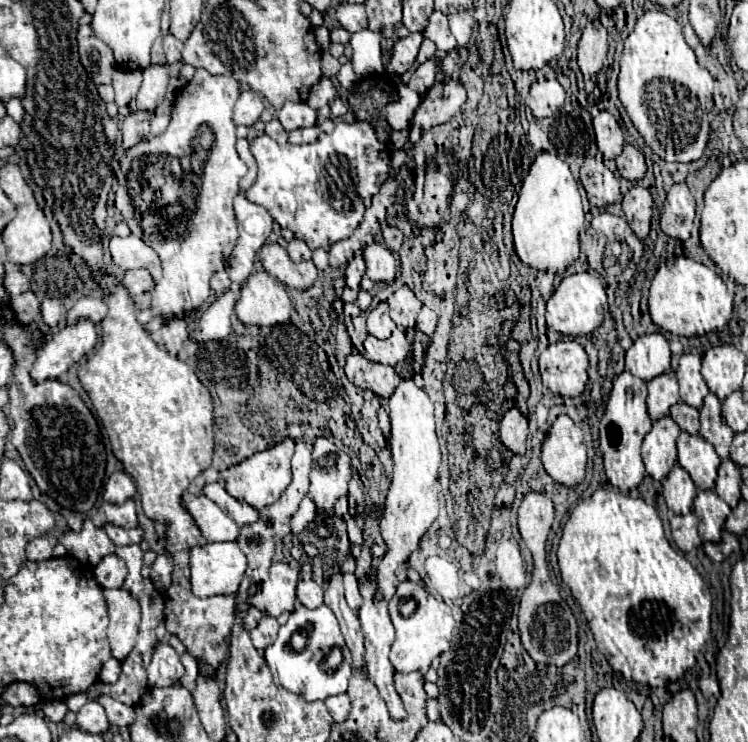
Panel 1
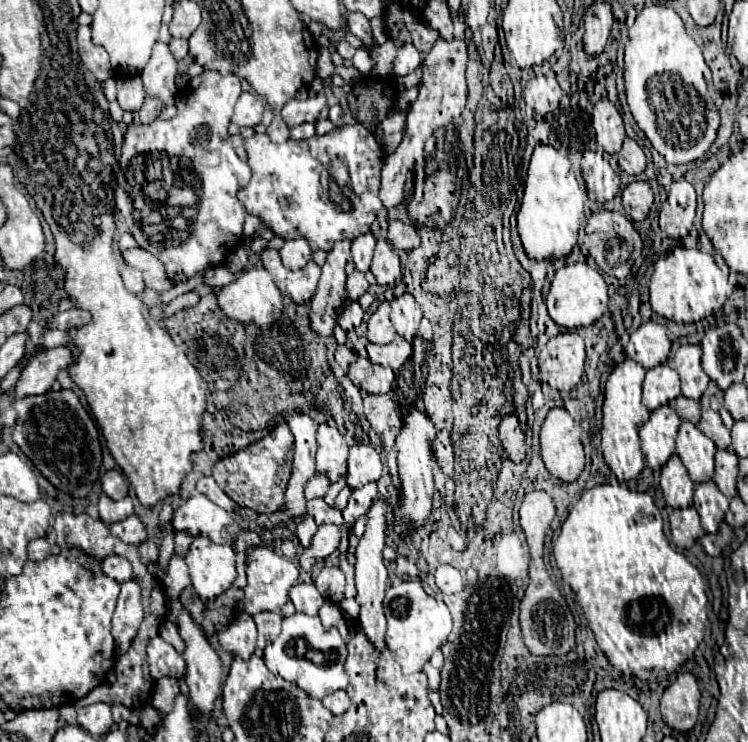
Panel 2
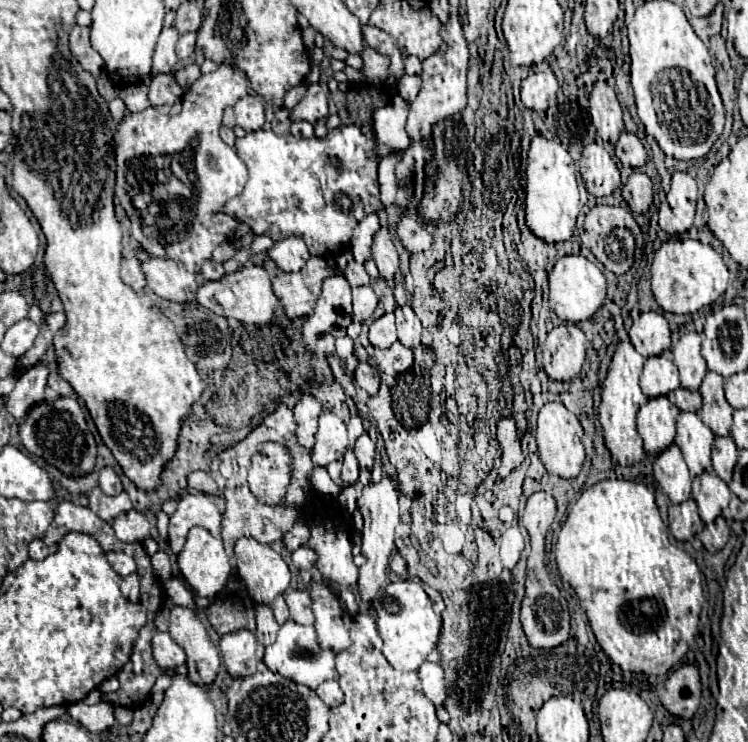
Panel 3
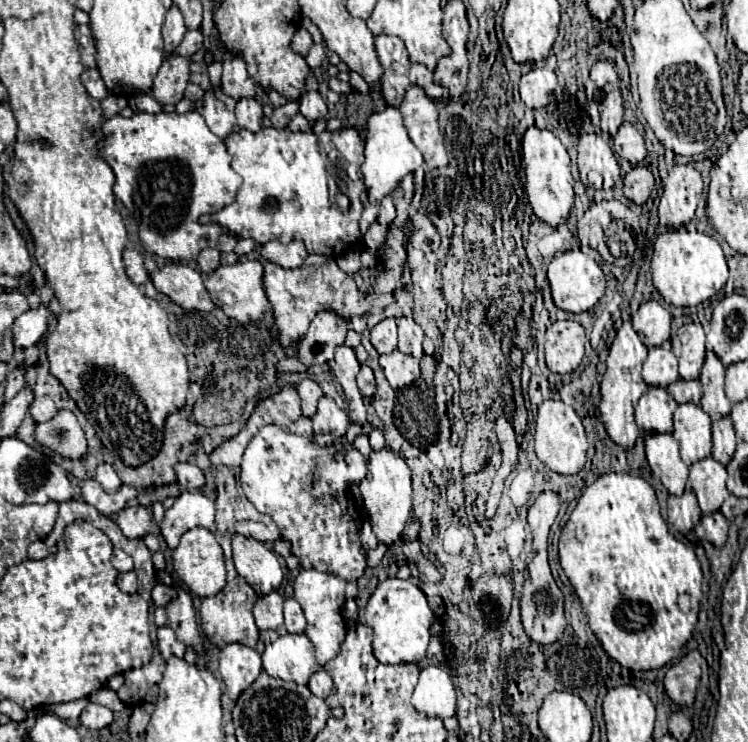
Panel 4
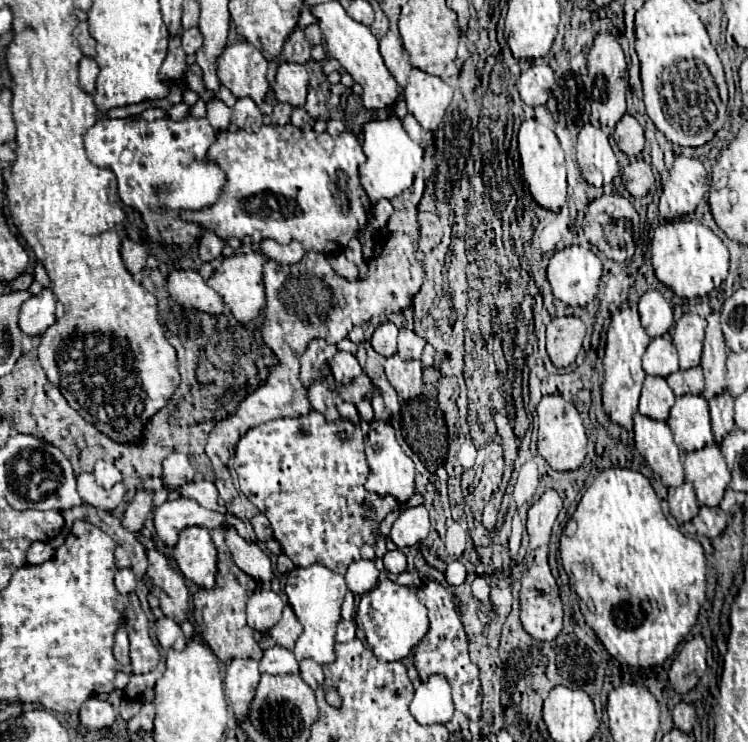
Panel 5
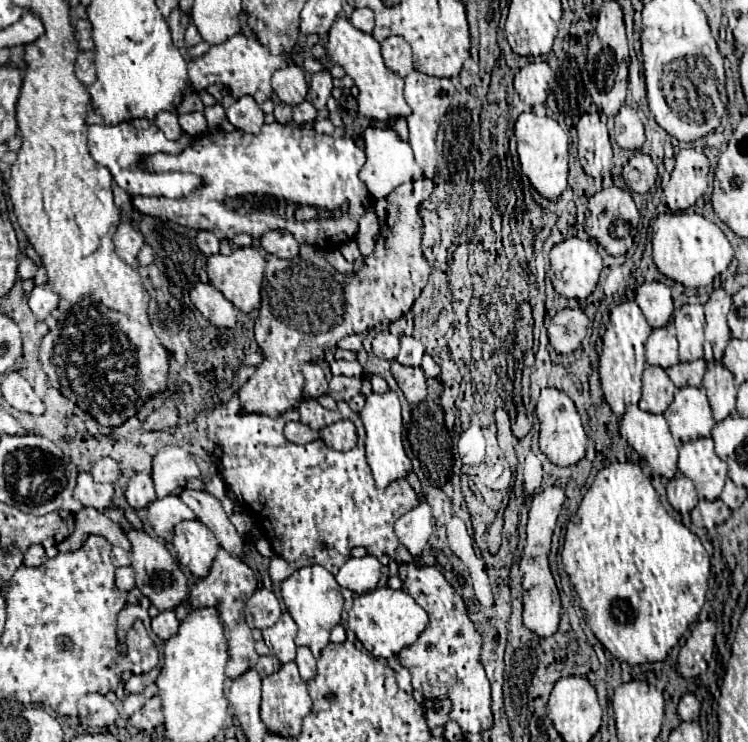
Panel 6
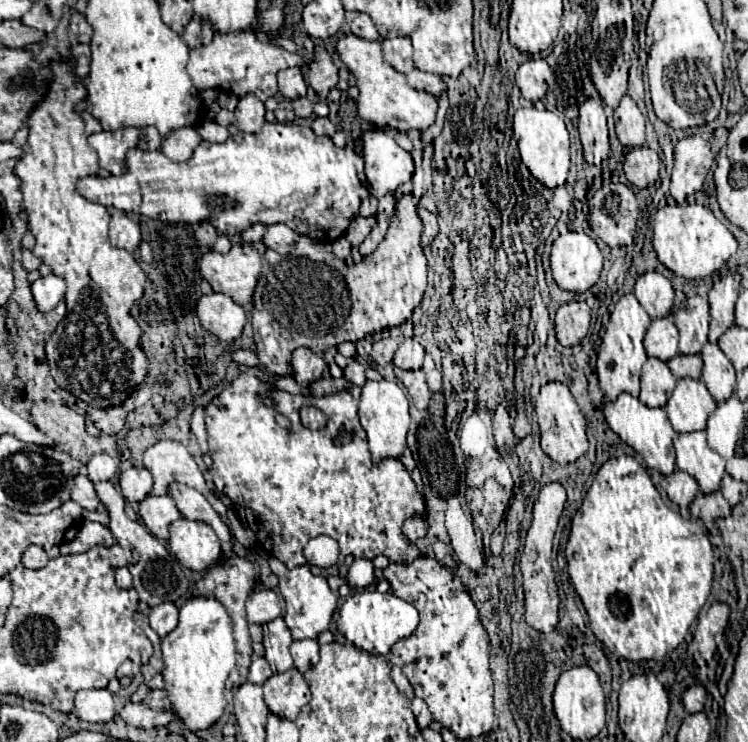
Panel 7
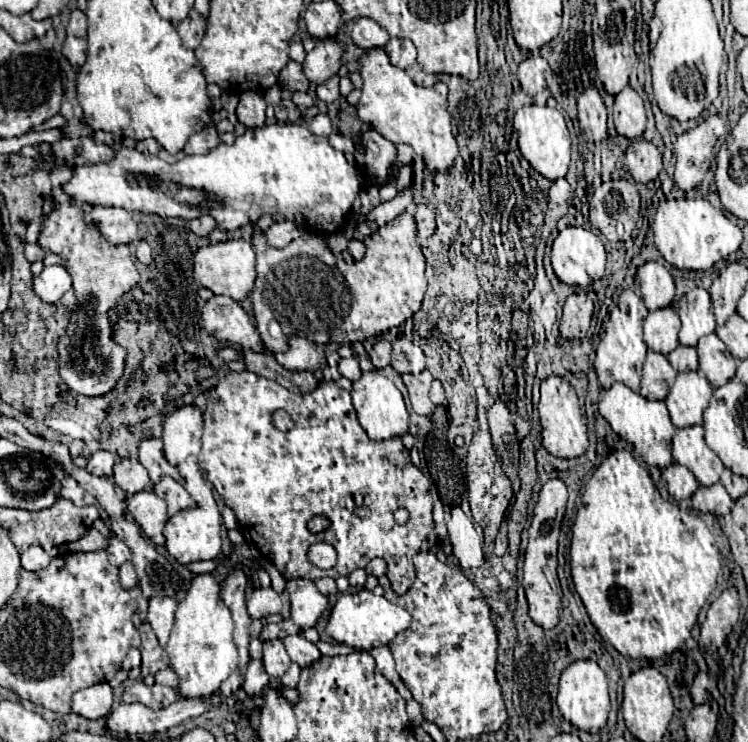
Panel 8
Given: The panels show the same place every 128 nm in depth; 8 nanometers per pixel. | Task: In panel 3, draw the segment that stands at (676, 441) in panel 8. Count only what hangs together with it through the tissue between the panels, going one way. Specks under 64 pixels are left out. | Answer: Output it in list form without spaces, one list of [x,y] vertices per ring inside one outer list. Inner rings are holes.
[[[714,470],[698,474],[692,482],[692,498],[696,500],[698,512],[706,524],[714,522],[720,516],[720,512],[728,506],[730,496],[732,494],[726,482],[720,480]]]

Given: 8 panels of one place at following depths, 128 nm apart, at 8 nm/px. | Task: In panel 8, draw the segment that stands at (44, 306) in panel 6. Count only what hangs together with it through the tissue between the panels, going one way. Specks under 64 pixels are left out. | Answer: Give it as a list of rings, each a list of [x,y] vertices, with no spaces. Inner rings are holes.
[[[48,266],[34,278],[34,292],[48,304],[58,302],[72,288],[72,278],[64,266]]]

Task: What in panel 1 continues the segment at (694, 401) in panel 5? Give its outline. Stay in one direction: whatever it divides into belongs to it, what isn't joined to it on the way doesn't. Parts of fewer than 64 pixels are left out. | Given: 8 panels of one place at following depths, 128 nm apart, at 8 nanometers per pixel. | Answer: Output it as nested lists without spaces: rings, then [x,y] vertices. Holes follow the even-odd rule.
[[[680,432],[678,436],[678,464],[692,476],[696,488],[712,490],[720,456],[714,446],[702,436]]]

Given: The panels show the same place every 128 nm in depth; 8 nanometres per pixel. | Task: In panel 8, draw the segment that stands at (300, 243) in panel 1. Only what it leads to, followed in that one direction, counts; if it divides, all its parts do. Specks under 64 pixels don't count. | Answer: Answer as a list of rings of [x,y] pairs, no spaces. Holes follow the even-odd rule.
[[[282,220],[282,222],[274,222],[268,230],[266,230],[266,238],[268,244],[274,248],[284,248],[288,246],[292,240],[300,238],[300,228],[298,224],[290,222],[290,220]]]

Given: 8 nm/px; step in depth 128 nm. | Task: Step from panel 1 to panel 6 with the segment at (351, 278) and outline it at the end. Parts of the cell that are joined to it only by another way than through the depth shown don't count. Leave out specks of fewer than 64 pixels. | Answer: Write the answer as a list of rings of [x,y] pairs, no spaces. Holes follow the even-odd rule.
[[[366,128],[364,132],[366,162],[360,170],[360,180],[368,186],[368,192],[380,200],[386,198],[394,188],[406,184],[414,178],[416,160],[412,156],[412,148],[408,142],[402,142],[392,128]]]

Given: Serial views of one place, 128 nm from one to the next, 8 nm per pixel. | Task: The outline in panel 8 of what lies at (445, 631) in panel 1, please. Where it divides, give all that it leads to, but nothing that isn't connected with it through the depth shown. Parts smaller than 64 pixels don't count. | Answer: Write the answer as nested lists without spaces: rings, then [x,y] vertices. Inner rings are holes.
[[[362,588],[362,590],[342,592],[338,596],[324,632],[338,644],[348,644],[354,648],[368,650],[368,648],[390,644],[390,640],[398,632],[406,630],[408,626],[410,626],[410,614],[404,608],[388,602],[384,596],[374,596],[370,590]]]

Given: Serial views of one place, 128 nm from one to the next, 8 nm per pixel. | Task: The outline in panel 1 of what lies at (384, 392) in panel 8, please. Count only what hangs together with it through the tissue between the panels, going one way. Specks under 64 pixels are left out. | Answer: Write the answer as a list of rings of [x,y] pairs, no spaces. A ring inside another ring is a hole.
[[[370,572],[360,580],[358,584],[360,588],[360,594],[364,598],[364,604],[360,606],[358,610],[358,618],[360,618],[360,624],[362,624],[362,632],[364,632],[364,646],[366,646],[366,666],[368,666],[368,674],[370,674],[370,680],[376,684],[376,688],[380,690],[384,702],[388,704],[388,710],[390,710],[390,716],[400,720],[400,718],[406,718],[406,710],[402,706],[402,700],[400,696],[396,694],[394,690],[394,680],[392,680],[392,664],[388,660],[388,652],[390,652],[390,646],[394,642],[394,626],[390,622],[390,616],[388,616],[388,608],[386,608],[386,600],[378,600],[378,586],[374,584]]]

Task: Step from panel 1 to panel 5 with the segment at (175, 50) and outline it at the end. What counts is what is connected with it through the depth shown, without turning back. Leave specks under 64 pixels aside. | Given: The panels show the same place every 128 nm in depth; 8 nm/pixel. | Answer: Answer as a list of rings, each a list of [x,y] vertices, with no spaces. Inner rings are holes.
[[[198,26],[182,30],[180,38],[182,38],[182,48],[186,54],[196,54],[202,48],[202,34],[200,34]]]

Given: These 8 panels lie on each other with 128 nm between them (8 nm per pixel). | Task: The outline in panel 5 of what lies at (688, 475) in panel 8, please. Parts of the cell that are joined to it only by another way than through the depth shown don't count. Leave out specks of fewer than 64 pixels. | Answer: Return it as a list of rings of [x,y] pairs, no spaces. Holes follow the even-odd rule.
[[[684,482],[678,488],[668,488],[668,504],[670,504],[670,514],[678,520],[678,524],[690,522],[700,508],[694,486],[690,482]]]

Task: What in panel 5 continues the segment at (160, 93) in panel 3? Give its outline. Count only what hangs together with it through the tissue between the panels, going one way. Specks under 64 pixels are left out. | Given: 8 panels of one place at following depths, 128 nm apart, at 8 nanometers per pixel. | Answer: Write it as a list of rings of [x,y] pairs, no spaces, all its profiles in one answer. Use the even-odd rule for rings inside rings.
[[[174,36],[170,38],[170,46],[168,46],[168,56],[162,64],[162,70],[160,70],[160,76],[166,78],[166,80],[184,80],[184,72],[186,72],[186,52],[182,50],[182,44],[180,44],[180,38]]]

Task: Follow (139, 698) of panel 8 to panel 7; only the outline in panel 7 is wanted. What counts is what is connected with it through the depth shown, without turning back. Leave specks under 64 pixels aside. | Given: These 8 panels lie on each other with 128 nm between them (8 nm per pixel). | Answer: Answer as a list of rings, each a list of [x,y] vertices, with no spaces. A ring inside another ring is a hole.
[[[150,690],[146,700],[144,700],[150,708],[154,710],[162,710],[162,708],[170,708],[170,698],[166,690]]]

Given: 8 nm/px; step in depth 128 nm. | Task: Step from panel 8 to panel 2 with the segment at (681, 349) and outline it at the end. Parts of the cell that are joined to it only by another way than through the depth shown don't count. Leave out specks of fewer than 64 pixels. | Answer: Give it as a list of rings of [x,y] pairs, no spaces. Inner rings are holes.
[[[678,396],[678,398],[670,400],[668,404],[678,412],[680,418],[698,424],[698,420],[700,420],[700,402],[698,400],[690,400],[686,396]]]

